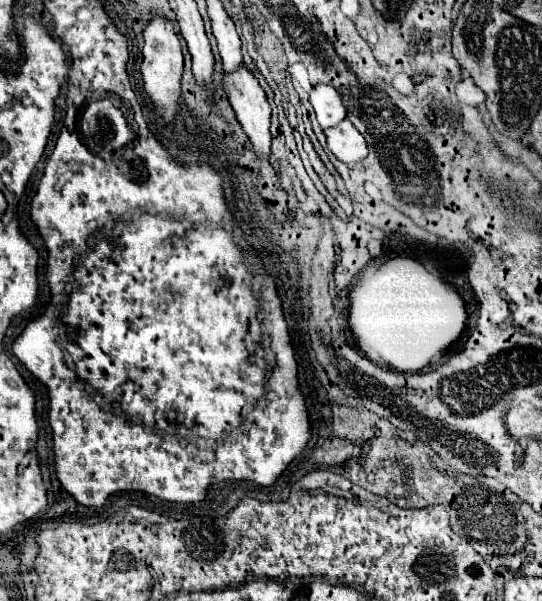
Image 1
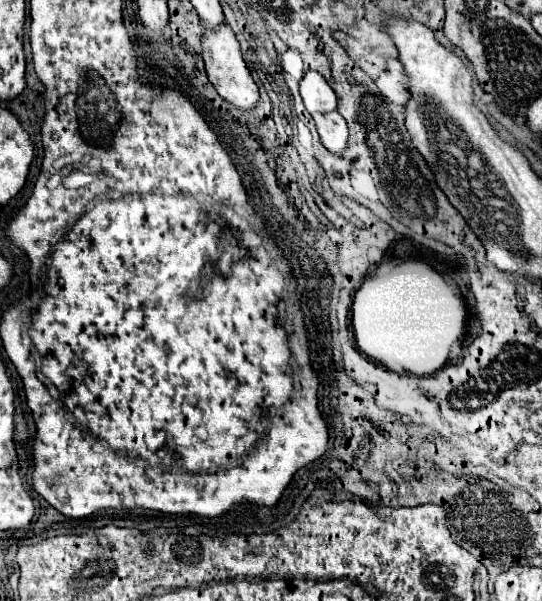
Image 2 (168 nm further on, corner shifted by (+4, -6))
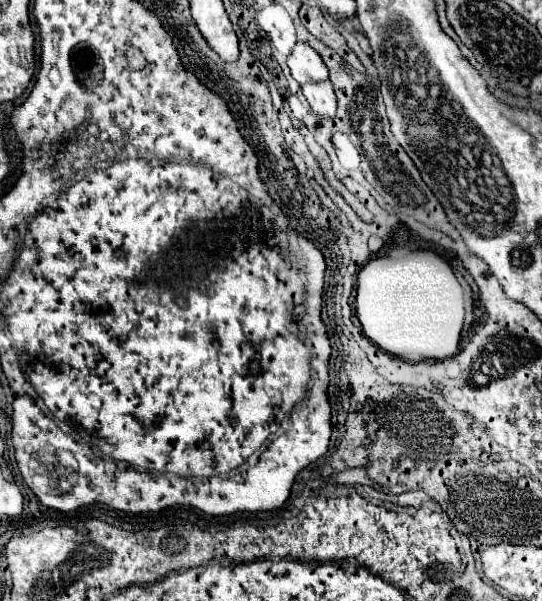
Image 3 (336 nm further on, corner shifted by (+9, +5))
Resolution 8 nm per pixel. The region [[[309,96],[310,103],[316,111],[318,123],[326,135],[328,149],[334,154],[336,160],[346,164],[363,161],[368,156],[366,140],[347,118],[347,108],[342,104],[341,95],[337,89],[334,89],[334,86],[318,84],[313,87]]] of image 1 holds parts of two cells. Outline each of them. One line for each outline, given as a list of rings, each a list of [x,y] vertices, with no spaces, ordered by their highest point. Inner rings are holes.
[[[315,85],[309,96],[322,130],[334,128],[347,119],[347,108],[342,104],[341,95],[334,86]]]
[[[349,119],[341,121],[334,128],[323,130],[326,135],[328,149],[336,160],[342,163],[359,163],[368,156],[366,140]]]

